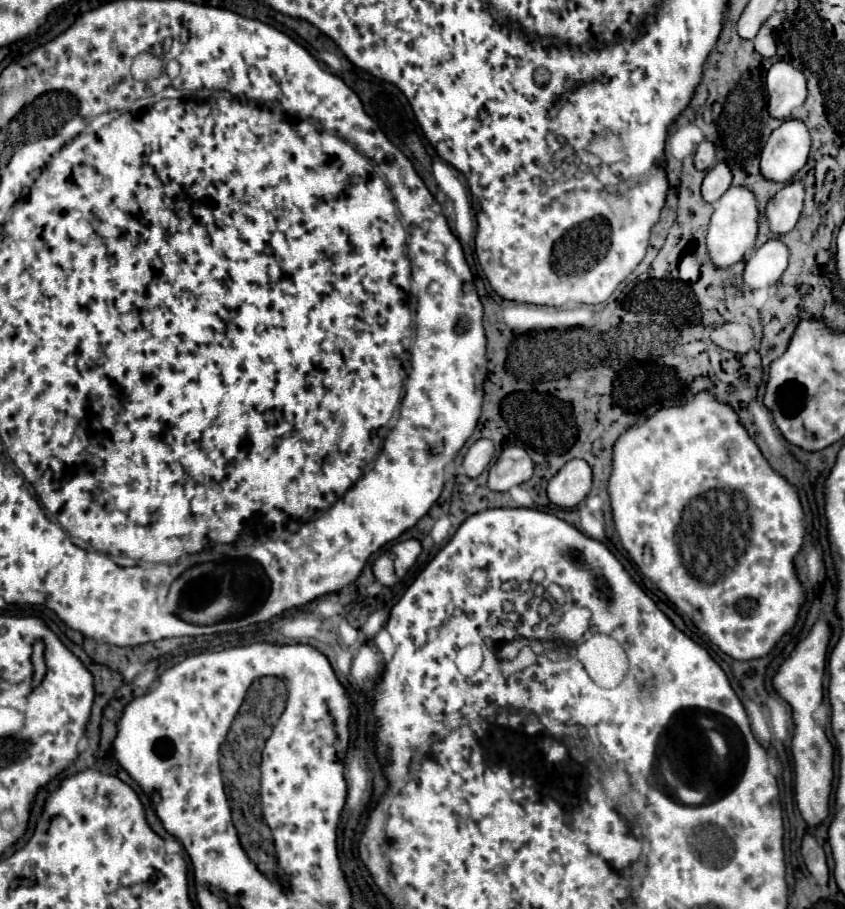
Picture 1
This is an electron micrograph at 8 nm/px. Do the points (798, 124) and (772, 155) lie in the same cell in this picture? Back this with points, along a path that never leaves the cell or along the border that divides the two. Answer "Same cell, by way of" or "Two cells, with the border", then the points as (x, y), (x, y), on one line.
Same cell, by way of (790, 142)

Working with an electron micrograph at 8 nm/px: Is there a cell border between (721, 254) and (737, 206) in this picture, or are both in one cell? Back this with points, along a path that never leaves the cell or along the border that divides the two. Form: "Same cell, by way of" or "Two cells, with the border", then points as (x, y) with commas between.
Same cell, by way of (737, 233)

